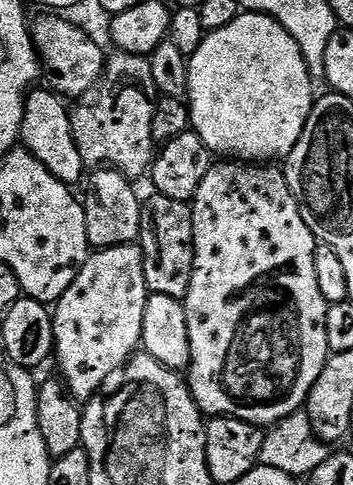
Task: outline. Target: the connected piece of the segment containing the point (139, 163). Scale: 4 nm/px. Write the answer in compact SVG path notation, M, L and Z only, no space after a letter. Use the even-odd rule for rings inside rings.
M115 84L103 97L100 98L96 104L83 104L79 109L74 109L71 112L71 125L73 126L73 138L77 142L77 150L81 150L81 158L83 159L84 165L91 170L114 170L116 172L123 173L128 178L136 178L135 176L146 177L150 173L151 165L157 155L157 145L153 138L153 114L155 113L156 101L150 100L147 97L147 92L139 84Z

